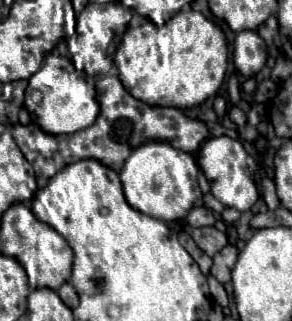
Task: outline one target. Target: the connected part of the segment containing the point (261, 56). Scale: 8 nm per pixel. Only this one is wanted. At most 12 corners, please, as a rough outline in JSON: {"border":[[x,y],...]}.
{"border":[[256,30],[238,32],[234,64],[254,76],[266,64],[266,44]]}

